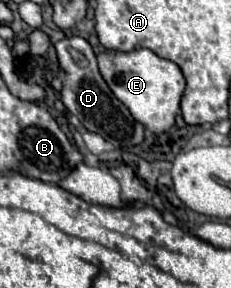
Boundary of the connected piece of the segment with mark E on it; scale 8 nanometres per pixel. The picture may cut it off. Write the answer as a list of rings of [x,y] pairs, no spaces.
[[[142,48],[132,52],[102,52],[98,54],[98,68],[114,96],[124,106],[128,106],[130,114],[146,130],[160,136],[174,126],[176,114],[180,112],[180,98],[186,86],[182,70],[174,62],[156,56],[152,50]]]

